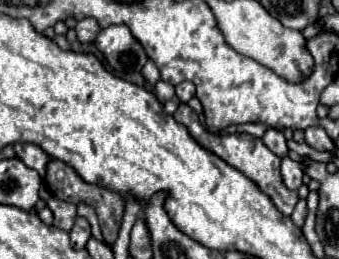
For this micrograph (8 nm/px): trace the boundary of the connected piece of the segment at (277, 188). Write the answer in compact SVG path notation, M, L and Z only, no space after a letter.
M181 103L179 109L173 113L173 117L175 117L177 123L181 123L181 125L185 125L185 127L189 129L191 137L193 137L201 147L205 147L207 151L215 153L215 155L221 157L225 163L229 163L231 167L235 167L237 171L241 171L245 177L249 177L265 195L271 197L273 205L275 205L283 215L291 217L293 207L295 207L295 203L299 201L299 195L297 195L297 191L291 191L291 189L285 187L285 183L283 183L283 179L281 179L281 171L279 171L281 159L279 159L275 153L271 153L271 151L263 145L261 139L257 139L257 137L253 137L253 135L247 135L247 133L233 133L233 135L225 135L225 137L213 135L213 133L209 133L209 131L199 123L197 113L195 113L187 103Z

